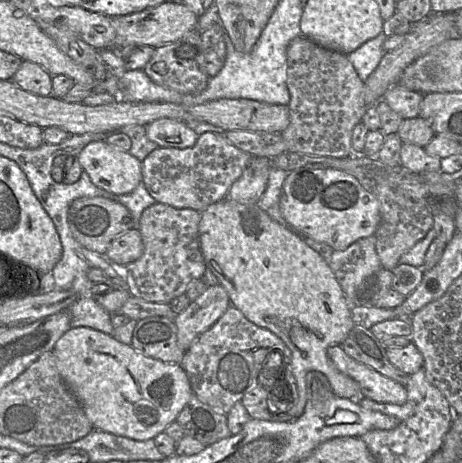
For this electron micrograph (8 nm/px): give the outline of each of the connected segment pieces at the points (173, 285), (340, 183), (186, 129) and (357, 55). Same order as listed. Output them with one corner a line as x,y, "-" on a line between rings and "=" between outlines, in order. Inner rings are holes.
156,202
147,207
138,222
144,252
142,256
126,265
126,286
131,296
147,302
168,303
184,294
188,285
200,279
207,269
200,243
199,224
201,212
190,208
176,208
=
308,166
287,172
280,196
280,209
291,229
336,251
345,250
361,238
373,236
380,222
380,202
377,197
365,190
354,175
333,168
=
160,118
152,121
146,126
146,132
148,138
157,143
160,147
176,147
179,149
193,147
199,137
196,132
194,132
185,121
172,119
172,118
-
178,136
180,140
174,142
174,137
=
381,32
377,37
365,42
358,49
347,55
359,78
365,82
377,68
384,54
383,45
386,35

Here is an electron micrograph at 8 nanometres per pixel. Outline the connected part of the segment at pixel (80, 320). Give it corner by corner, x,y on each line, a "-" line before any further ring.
93,298
78,299
68,311
71,316
71,328
89,327
105,334
113,335
114,327
111,317

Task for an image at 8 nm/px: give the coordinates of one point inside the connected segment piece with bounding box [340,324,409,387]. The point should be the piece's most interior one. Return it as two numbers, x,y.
361,344

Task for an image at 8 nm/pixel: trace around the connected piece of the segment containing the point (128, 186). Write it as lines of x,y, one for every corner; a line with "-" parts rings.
105,139
87,144
78,159
91,181
113,194
128,194
142,182
142,162

